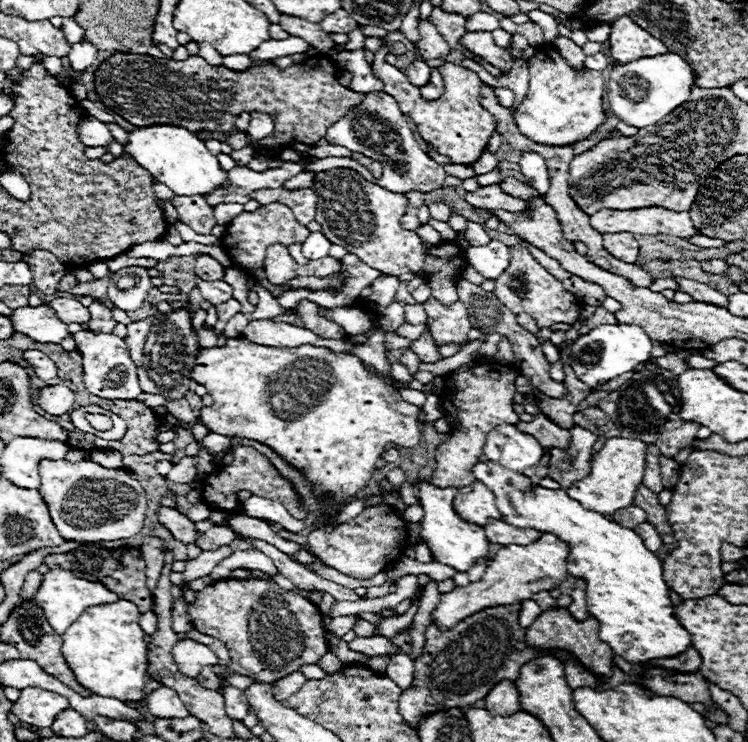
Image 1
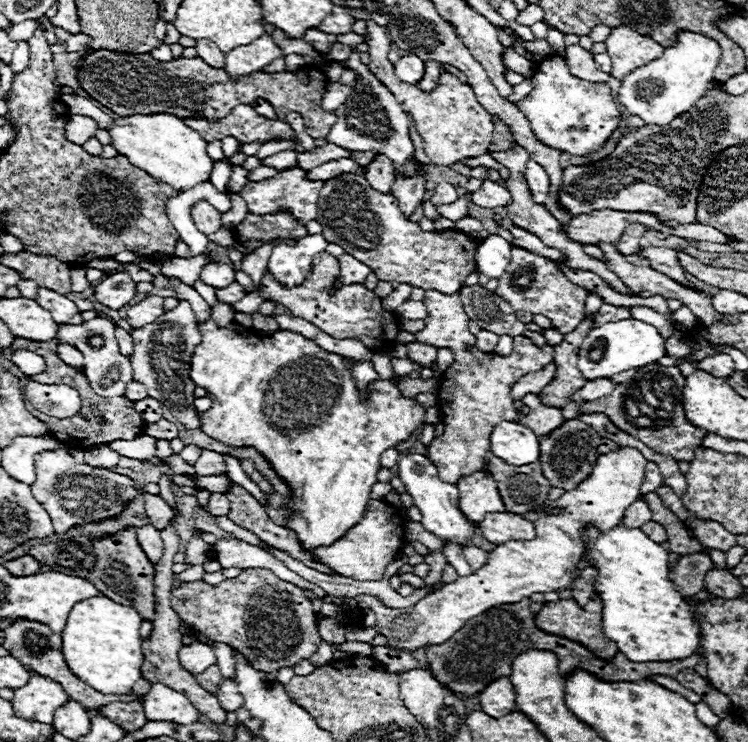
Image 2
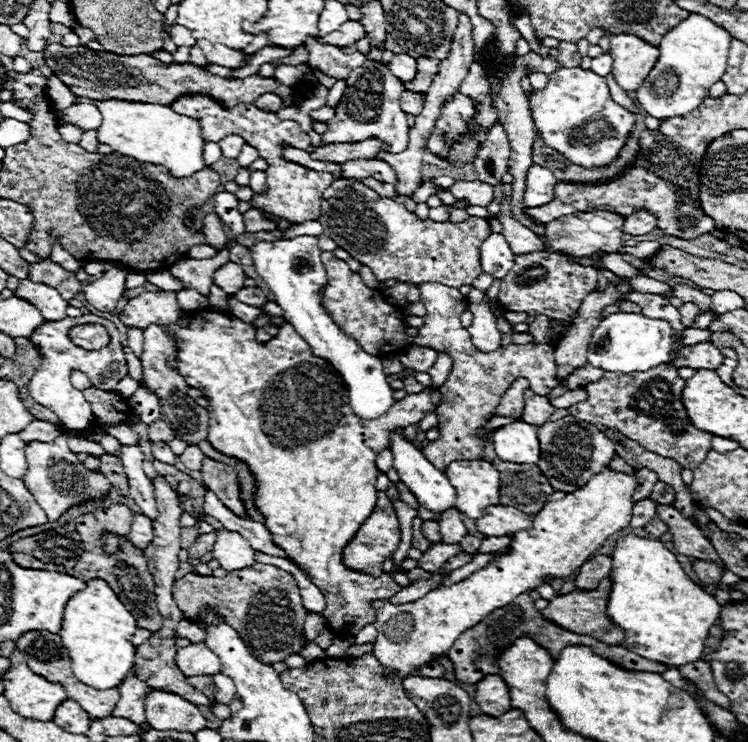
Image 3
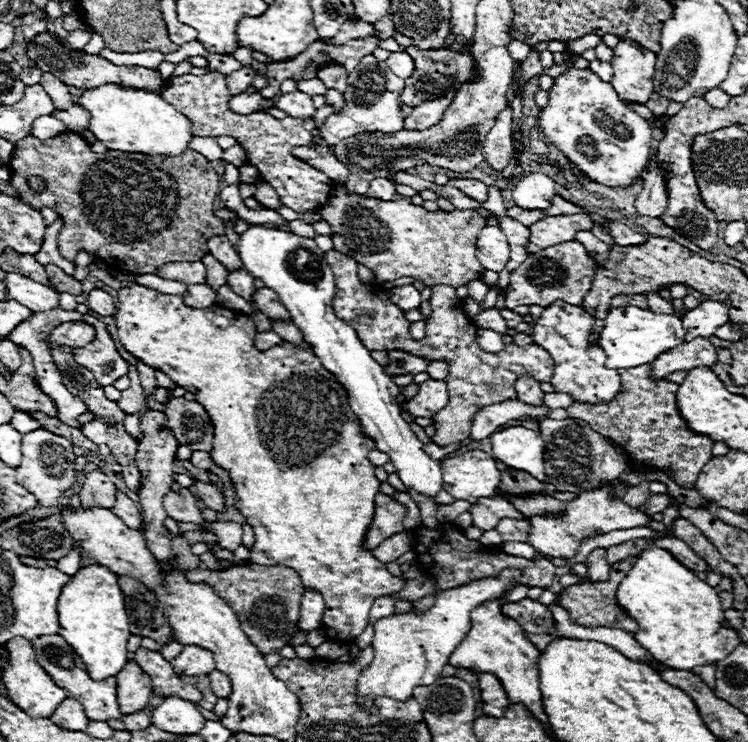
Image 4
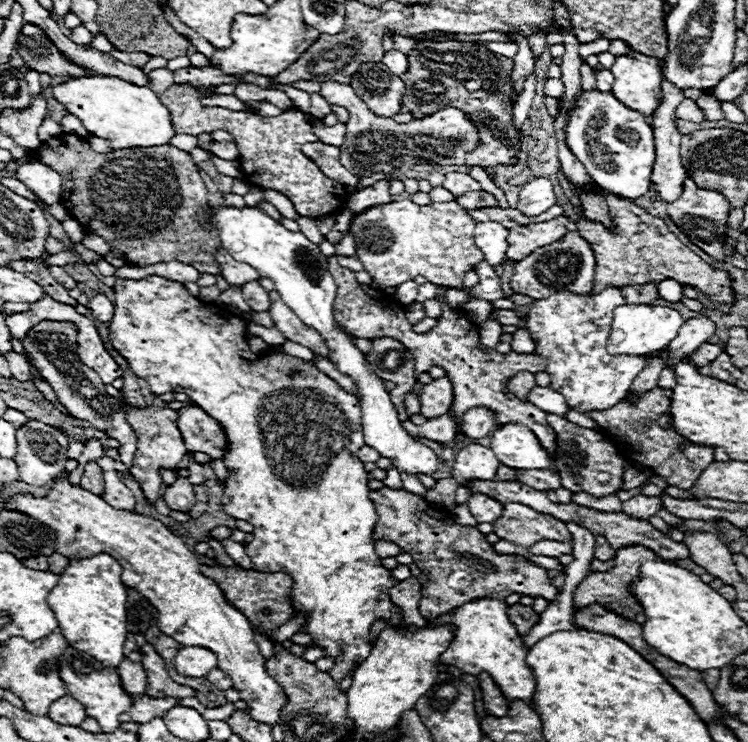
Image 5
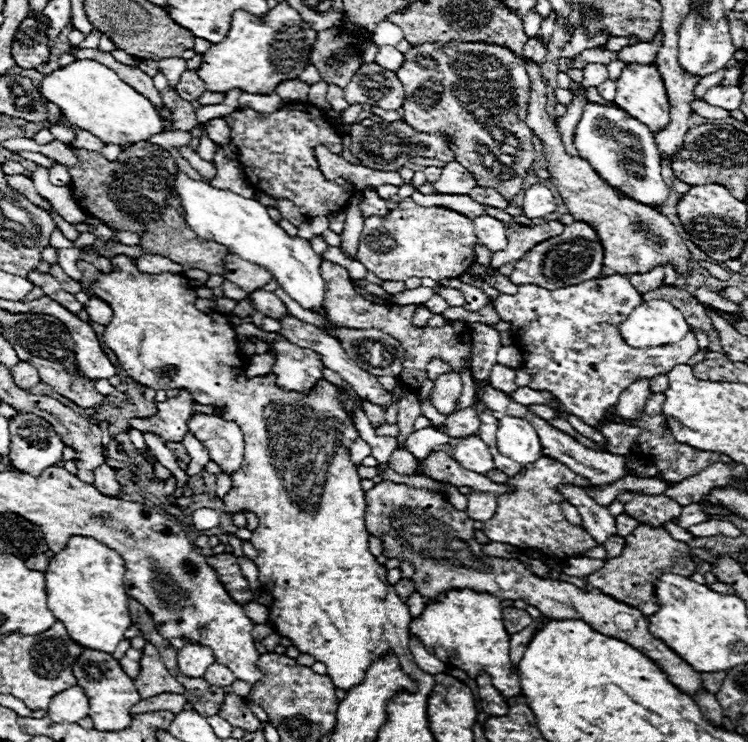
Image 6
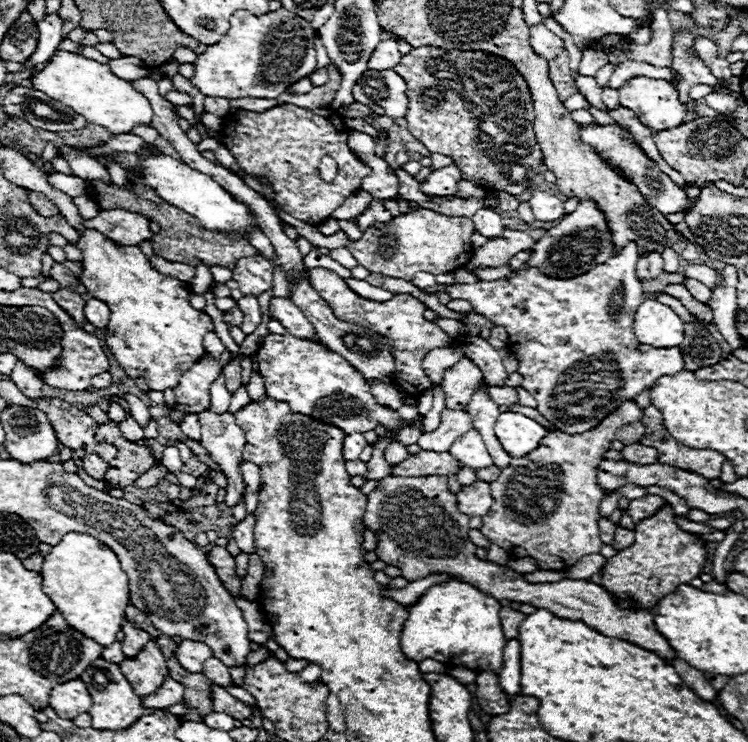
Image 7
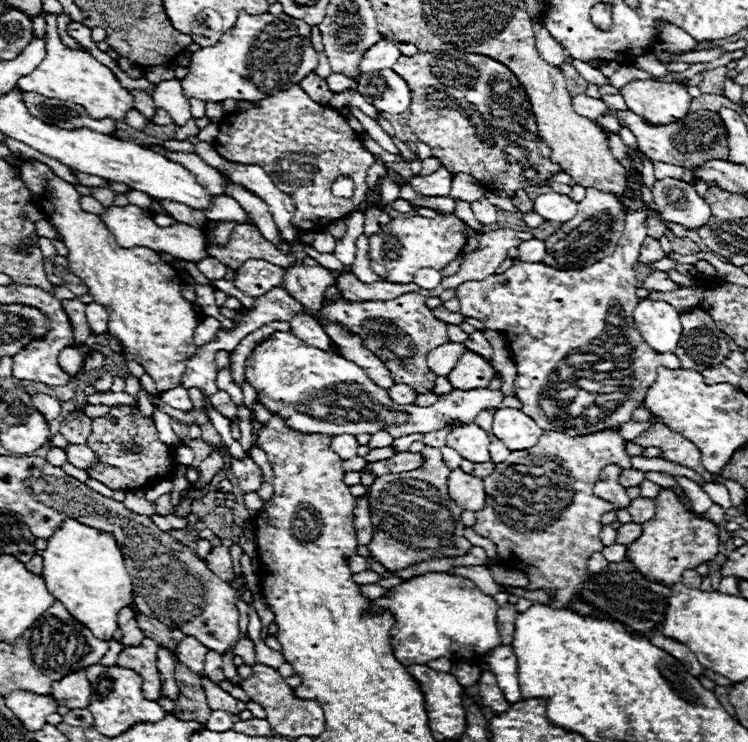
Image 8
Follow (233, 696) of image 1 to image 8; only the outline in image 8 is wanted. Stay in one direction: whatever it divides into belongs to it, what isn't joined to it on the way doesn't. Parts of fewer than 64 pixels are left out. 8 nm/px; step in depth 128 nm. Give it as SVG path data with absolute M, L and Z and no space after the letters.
M208 650L206 654L206 664L204 664L204 672L206 676L210 676L210 680L214 680L216 684L220 684L226 676L222 672L222 654L214 652L214 650Z

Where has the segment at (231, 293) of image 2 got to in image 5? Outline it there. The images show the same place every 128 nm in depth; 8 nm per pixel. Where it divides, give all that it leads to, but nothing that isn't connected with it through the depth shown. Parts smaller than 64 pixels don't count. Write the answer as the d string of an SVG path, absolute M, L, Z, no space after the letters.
M276 290L270 292L270 316L274 320L274 326L292 342L296 344L302 344L306 348L310 348L314 354L322 356L322 358L328 358L330 350L328 350L328 344L326 340L318 334L318 330L306 326L284 302L282 298L278 296Z

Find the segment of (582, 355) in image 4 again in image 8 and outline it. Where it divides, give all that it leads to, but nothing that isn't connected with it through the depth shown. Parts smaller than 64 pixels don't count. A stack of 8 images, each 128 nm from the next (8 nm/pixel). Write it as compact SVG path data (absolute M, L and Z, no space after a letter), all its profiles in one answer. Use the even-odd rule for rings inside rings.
M636 194L630 202L624 234L614 256L582 270L556 270L542 262L518 262L504 274L494 274L486 280L470 280L456 288L460 314L480 320L486 328L504 332L506 340L510 340L510 350L518 368L514 396L522 402L522 412L534 418L540 428L568 436L594 434L608 428L620 430L622 424L630 422L632 410L642 406L646 390L656 380L656 370L660 366L680 368L680 360L672 352L654 352L642 340L632 320L632 312L638 304L634 292L634 264L638 262L646 230L646 208L642 194ZM570 354L588 354L592 358L576 364L582 376L584 364L592 368L598 366L602 372L614 370L610 380L592 380L600 396L586 414L570 414L566 408L566 388L570 388L570 382L576 384L576 380L574 364L560 364L560 360Z

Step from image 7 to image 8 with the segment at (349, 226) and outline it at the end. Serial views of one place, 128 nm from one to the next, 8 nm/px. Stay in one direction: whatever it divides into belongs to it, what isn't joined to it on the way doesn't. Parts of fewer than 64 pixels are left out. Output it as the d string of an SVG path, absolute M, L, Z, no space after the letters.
M364 234L358 236L356 246L358 246L358 252L356 252L356 260L354 260L354 264L352 264L354 274L356 274L362 282L374 282L374 280L380 280L380 276L372 272L370 264L366 264L368 252L366 252L366 236L364 236Z

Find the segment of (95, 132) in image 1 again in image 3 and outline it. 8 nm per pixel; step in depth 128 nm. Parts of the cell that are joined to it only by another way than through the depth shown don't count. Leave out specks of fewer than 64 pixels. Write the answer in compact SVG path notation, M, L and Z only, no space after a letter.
M60 126L58 128L58 132L62 134L62 138L66 140L66 142L80 142L80 138L82 138L82 130L78 130L76 126Z

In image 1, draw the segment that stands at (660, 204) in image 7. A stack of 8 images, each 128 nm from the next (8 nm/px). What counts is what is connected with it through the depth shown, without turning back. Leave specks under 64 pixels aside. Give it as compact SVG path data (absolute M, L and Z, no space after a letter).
M552 44L536 48L536 54L528 60L528 68L530 88L514 112L516 124L524 136L546 146L568 146L586 140L604 124L606 86L602 72L586 70L584 74L576 74Z

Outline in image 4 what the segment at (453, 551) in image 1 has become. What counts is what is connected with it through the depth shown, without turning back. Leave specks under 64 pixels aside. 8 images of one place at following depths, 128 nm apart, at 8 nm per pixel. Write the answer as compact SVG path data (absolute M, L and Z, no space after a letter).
M254 224L238 236L236 252L244 268L254 278L260 278L268 288L280 294L282 304L290 312L302 336L312 344L314 354L318 356L322 366L332 372L346 388L350 408L358 416L362 430L368 438L374 440L380 452L388 454L400 480L418 492L434 496L438 488L442 488L442 466L438 460L432 460L424 452L424 444L414 436L408 422L402 418L396 402L400 394L398 386L388 374L384 374L384 368L372 360L370 352L364 348L354 328L336 318L332 310L332 300L336 294L334 274L316 242L312 238L296 236L292 232Z

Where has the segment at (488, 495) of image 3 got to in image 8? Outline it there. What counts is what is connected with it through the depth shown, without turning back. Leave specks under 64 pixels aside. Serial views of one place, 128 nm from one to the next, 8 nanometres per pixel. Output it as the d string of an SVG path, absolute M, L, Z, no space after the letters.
M468 424L468 426L460 426L454 428L448 434L448 446L454 448L462 458L480 464L480 462L488 462L490 454L488 454L488 444L490 444L490 436L478 426L478 424Z

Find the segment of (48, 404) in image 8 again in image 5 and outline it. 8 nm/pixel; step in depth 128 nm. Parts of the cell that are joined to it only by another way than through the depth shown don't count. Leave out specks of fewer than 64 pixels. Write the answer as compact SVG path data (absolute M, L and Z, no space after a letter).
M12 352L10 356L6 356L8 364L10 364L10 370L12 370L12 376L20 382L30 382L32 380L32 372L30 372L30 364L24 360L22 354L16 354Z

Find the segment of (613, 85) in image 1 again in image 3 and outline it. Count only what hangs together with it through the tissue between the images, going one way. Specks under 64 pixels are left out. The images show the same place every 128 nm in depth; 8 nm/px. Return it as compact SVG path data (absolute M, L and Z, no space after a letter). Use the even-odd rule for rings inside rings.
M690 12L676 28L668 30L660 42L660 56L642 88L634 92L634 100L648 116L672 118L682 116L702 104L708 98L708 90L714 82L722 80L726 72L726 60L730 52L732 36L726 28L714 24L710 18ZM662 80L662 82L656 82ZM668 80L668 82L664 82Z

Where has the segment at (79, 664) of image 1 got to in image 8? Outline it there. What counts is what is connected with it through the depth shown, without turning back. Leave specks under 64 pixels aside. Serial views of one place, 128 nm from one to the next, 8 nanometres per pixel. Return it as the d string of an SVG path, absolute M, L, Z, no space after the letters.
M70 518L70 520L64 520L54 530L54 534L48 538L46 550L42 550L40 556L44 558L42 578L46 582L48 592L54 598L62 600L62 604L66 604L68 612L76 620L82 620L82 624L86 624L86 628L90 628L94 632L94 636L98 636L100 640L110 640L114 630L118 628L118 610L122 606L132 604L132 576L126 572L124 556L120 552L120 546L116 544L116 538L108 532L96 530L92 526L86 526L86 524Z

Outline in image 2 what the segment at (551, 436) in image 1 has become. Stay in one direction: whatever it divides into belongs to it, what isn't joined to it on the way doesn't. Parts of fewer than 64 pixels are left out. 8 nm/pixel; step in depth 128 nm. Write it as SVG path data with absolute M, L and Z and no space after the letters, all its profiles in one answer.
M526 394L522 398L522 404L528 406L530 412L520 420L520 424L534 428L534 432L538 432L538 438L550 434L554 428L558 428L564 422L562 410L552 408L552 406L544 406L536 394Z

